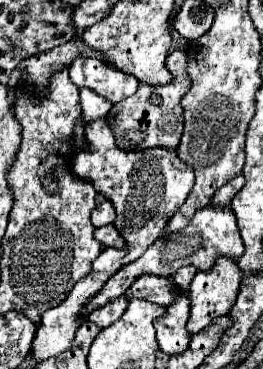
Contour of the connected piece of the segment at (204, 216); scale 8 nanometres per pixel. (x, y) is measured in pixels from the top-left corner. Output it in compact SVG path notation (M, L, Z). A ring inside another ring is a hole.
M208 205L206 209L196 211L196 215L192 217L190 225L186 229L180 229L176 233L172 233L172 237L164 237L164 241L156 241L154 245L150 245L146 249L146 253L142 257L138 257L136 261L124 265L122 269L118 269L106 283L104 287L90 297L90 301L84 305L84 315L92 313L94 309L98 309L104 303L114 301L116 297L124 295L126 287L140 277L140 273L152 273L158 277L172 277L180 267L184 265L194 265L200 271L210 271L216 263L218 257L230 257L230 259L240 259L244 255L244 243L236 225L236 217L232 217L232 209L230 207L212 207Z

